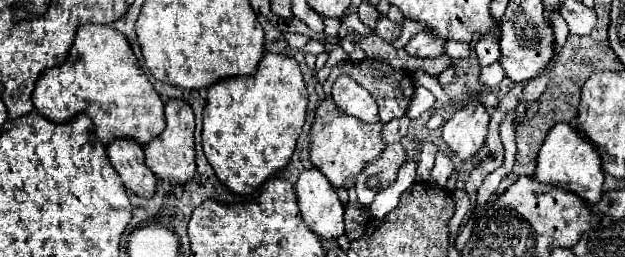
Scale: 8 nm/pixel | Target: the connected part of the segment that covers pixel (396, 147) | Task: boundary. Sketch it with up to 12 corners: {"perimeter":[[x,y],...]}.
{"perimeter":[[386,145],[382,155],[362,169],[356,195],[362,205],[394,183],[408,151]]}

